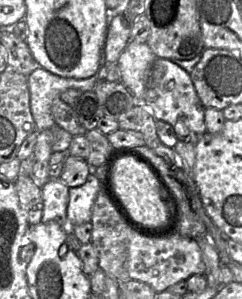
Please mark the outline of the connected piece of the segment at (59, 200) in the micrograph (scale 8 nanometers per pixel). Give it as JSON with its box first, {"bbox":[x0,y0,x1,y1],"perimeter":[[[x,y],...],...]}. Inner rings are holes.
{"bbox":[41,178,73,236],"perimeter":[[[50,178],[41,189],[43,197],[42,222],[58,222],[64,227],[68,236],[73,229],[73,226],[68,224],[67,219],[69,187],[59,178]]]}

